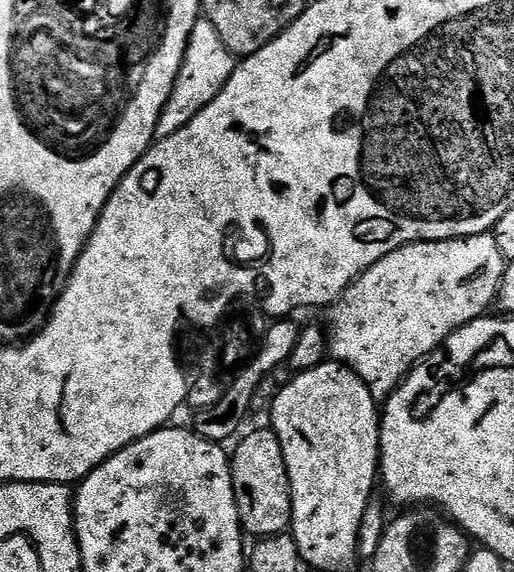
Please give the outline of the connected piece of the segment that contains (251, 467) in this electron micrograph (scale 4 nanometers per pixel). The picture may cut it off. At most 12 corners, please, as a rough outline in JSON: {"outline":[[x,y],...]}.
{"outline":[[247,432],[231,452],[241,527],[280,536],[293,523],[279,438]]}

